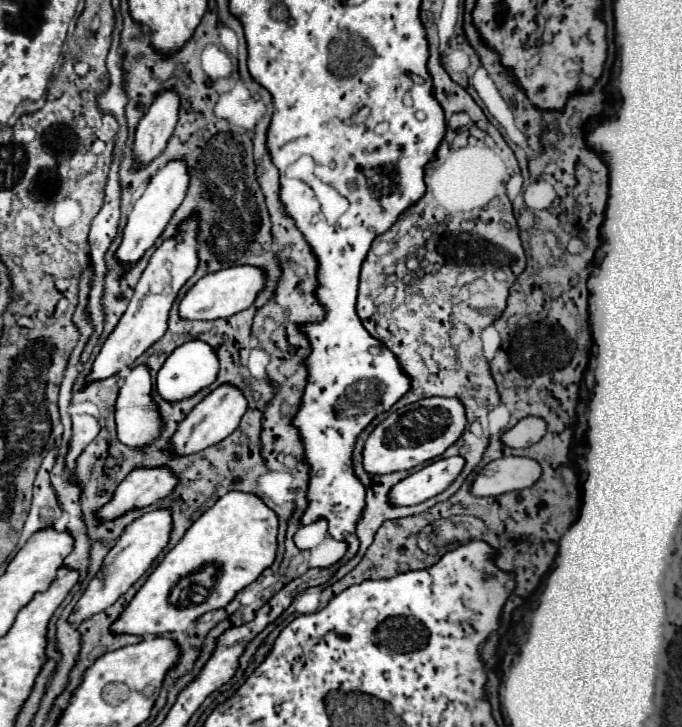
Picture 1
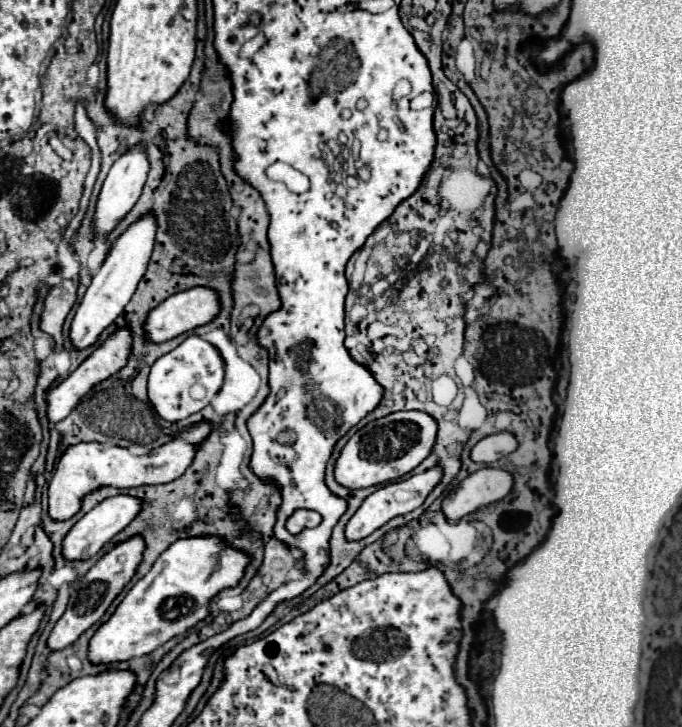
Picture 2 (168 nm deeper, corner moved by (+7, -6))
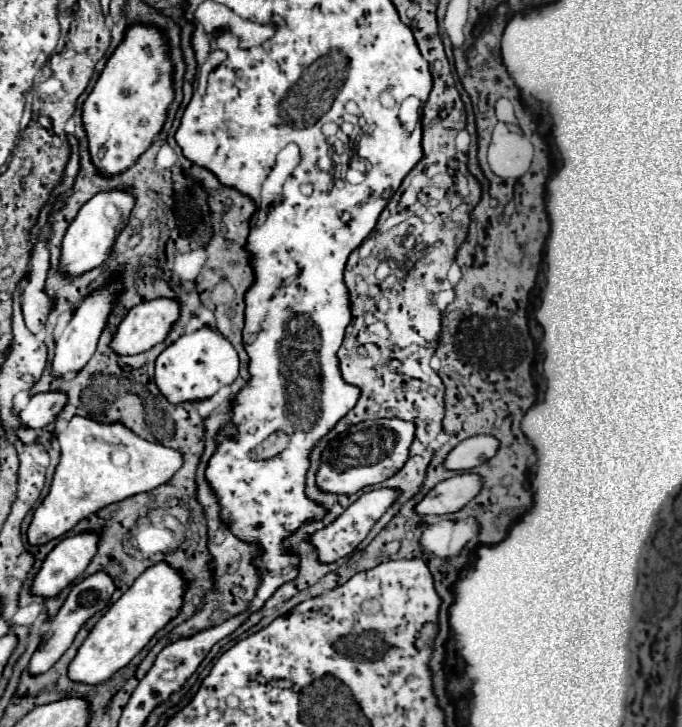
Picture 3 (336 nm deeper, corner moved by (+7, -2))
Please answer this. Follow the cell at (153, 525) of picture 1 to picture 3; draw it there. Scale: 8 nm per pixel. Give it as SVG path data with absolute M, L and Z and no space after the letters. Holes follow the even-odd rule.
M97 572L97 574L89 576L87 580L75 584L75 586L71 588L67 600L63 602L61 610L57 612L57 616L49 622L49 630L45 632L45 636L43 636L39 648L35 650L35 654L33 654L33 658L31 658L29 666L27 666L27 672L29 672L29 674L43 674L45 670L49 670L49 668L65 654L65 650L73 644L73 638L77 636L77 630L79 630L95 612L103 610L103 608L109 604L113 592L115 592L115 584L113 584L113 580L111 580L105 572Z

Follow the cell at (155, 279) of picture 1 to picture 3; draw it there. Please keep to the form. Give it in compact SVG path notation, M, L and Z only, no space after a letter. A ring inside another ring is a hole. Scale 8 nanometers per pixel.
M45 392L45 394L31 396L29 404L19 412L21 426L41 430L43 426L55 420L55 416L61 412L65 402L67 396L61 392Z

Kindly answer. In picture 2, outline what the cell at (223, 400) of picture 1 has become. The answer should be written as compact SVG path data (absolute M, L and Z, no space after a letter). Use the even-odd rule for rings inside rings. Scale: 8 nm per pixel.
M199 420L185 430L179 430L169 442L163 446L143 454L133 456L127 448L111 446L111 444L97 444L97 442L81 442L77 446L69 446L61 456L57 470L49 484L49 514L55 520L71 518L79 506L81 496L101 488L101 486L115 486L115 488L133 488L141 484L165 484L179 478L193 462L193 454L197 454L197 446L209 438L213 424L209 420Z

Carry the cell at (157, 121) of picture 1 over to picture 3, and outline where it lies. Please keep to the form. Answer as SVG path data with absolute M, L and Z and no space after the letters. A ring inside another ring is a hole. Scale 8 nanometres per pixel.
M115 188L109 192L99 192L93 196L77 214L77 218L67 228L67 234L61 244L61 258L59 258L59 270L65 278L79 278L85 272L101 266L111 248L117 240L117 234L125 228L129 214L133 210L133 196L127 188Z

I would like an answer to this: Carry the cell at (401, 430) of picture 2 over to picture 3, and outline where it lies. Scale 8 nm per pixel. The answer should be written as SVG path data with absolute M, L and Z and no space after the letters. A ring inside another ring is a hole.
M399 418L365 420L357 426L351 426L335 440L331 440L323 450L317 470L317 488L331 494L355 494L367 486L387 480L407 462L413 436L415 424Z

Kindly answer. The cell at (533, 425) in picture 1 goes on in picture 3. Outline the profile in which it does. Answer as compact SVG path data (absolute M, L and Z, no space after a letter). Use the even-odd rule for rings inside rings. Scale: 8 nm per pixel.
M471 436L459 442L443 460L443 468L465 472L495 456L499 440L493 436Z

